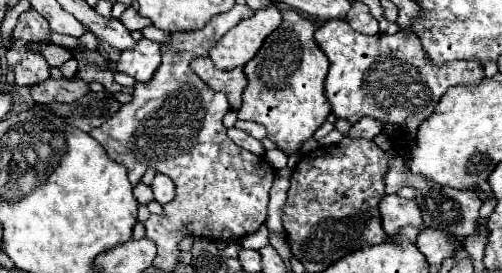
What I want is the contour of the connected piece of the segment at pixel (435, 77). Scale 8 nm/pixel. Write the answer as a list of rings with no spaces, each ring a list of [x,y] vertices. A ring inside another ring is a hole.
[[[325,20],[323,26],[315,32],[315,40],[319,48],[329,58],[329,72],[325,78],[325,96],[331,104],[331,112],[337,118],[347,120],[349,124],[359,122],[363,116],[371,116],[379,120],[383,126],[393,124],[399,138],[395,140],[395,148],[409,152],[417,142],[417,130],[421,122],[433,114],[437,102],[447,92],[449,86],[455,84],[477,84],[483,80],[483,66],[477,58],[471,60],[453,60],[445,66],[429,66],[429,60],[425,58],[425,52],[421,50],[421,40],[407,30],[399,30],[397,34],[375,34],[365,36],[355,32],[345,20]]]

